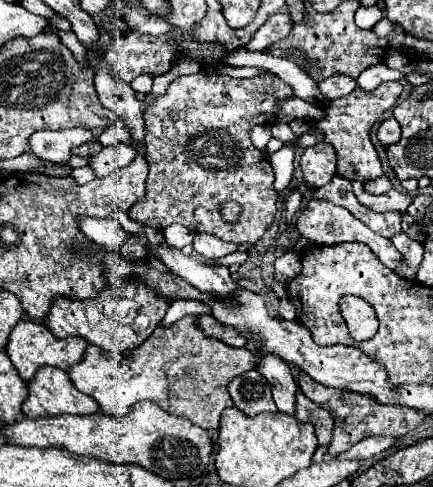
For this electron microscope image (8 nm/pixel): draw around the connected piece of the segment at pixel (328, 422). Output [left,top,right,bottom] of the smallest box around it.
[294,390,334,446]

